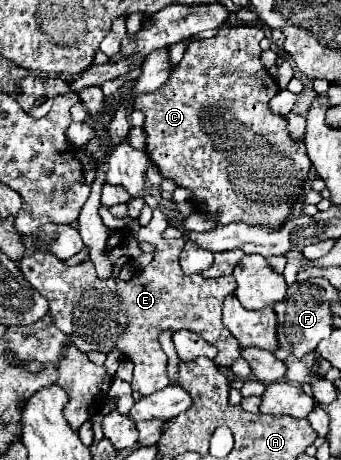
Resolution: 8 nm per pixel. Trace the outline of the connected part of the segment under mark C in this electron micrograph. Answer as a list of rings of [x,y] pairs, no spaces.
[[[221,27],[215,37],[193,41],[185,49],[181,63],[171,71],[165,85],[133,101],[133,107],[145,113],[147,157],[161,169],[165,179],[171,179],[177,187],[191,193],[189,201],[197,211],[215,215],[217,227],[225,223],[249,223],[251,227],[269,227],[275,231],[291,219],[311,171],[305,143],[293,139],[287,129],[287,119],[269,109],[269,101],[277,95],[279,85],[259,61],[259,41],[263,37],[261,27]]]

